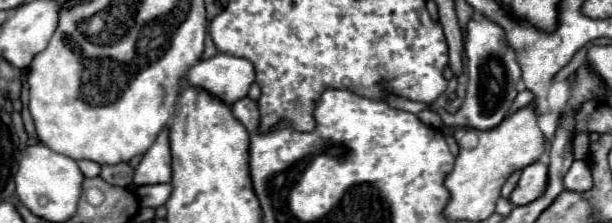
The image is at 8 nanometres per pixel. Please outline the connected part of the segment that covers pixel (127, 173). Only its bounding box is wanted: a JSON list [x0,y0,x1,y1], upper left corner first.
[101,163,133,187]

